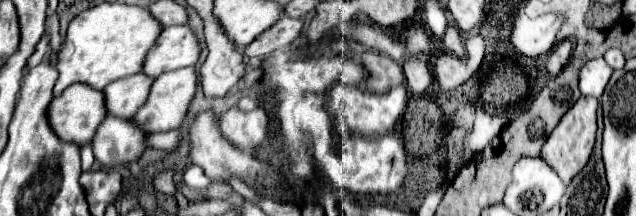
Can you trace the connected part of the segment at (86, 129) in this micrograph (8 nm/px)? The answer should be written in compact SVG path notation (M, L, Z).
M72 84L46 108L48 124L62 142L84 146L94 136L106 110L102 108L102 92L86 88L86 84Z

